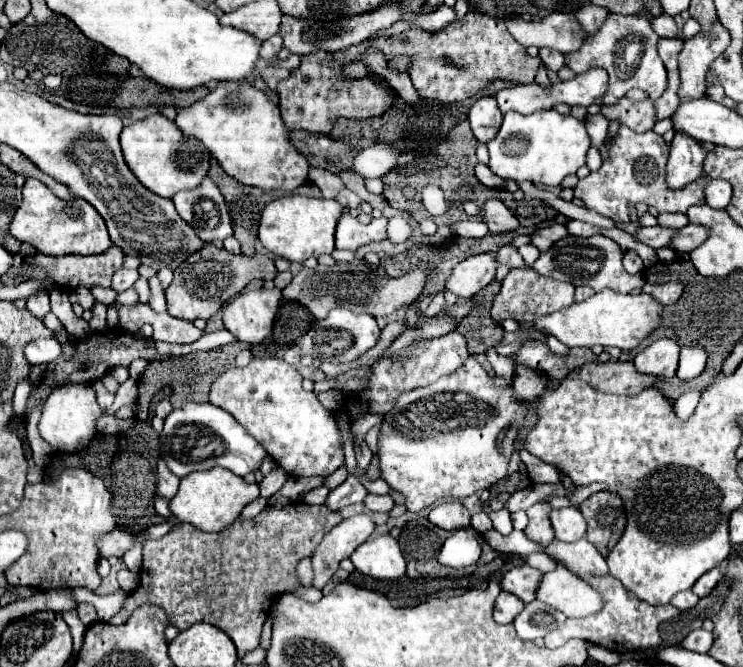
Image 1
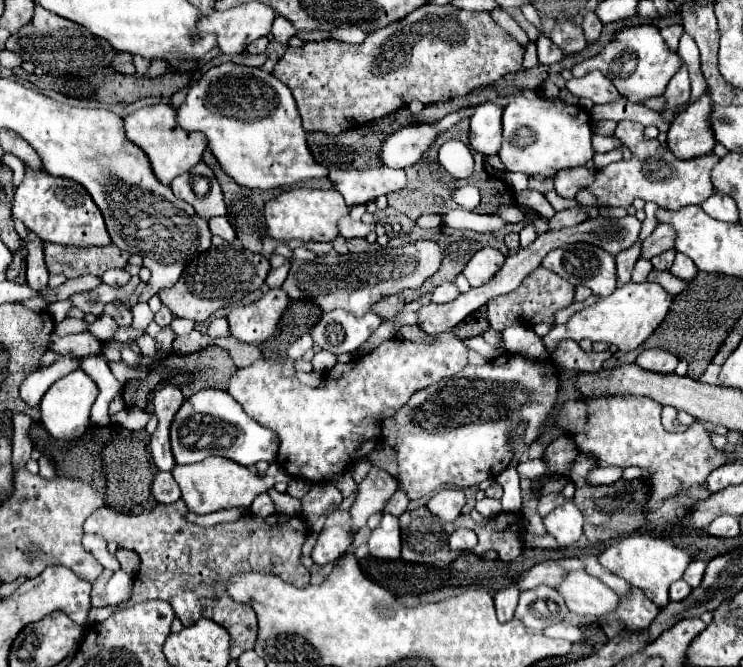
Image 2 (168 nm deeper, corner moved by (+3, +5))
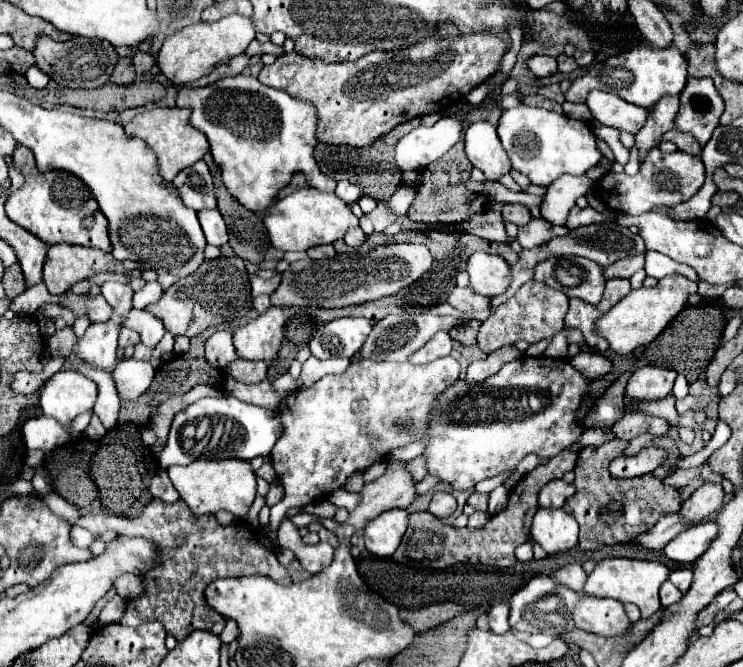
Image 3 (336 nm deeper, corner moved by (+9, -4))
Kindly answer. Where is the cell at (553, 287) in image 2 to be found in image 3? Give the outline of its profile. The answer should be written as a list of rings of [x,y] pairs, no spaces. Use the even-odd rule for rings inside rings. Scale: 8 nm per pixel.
[[[528,280],[512,298],[500,304],[478,330],[478,348],[484,354],[492,354],[506,344],[514,344],[518,338],[528,344],[536,344],[544,338],[552,338],[564,328],[564,316],[568,312],[568,298],[560,290],[552,290],[544,282]]]

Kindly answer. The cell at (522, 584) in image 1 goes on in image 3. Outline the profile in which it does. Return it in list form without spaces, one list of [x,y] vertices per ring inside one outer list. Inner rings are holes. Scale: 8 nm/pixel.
[[[572,562],[572,564],[566,564],[564,568],[560,568],[556,574],[554,574],[556,582],[558,584],[564,584],[576,592],[582,592],[582,586],[586,582],[586,572],[582,568],[582,564],[578,562]]]

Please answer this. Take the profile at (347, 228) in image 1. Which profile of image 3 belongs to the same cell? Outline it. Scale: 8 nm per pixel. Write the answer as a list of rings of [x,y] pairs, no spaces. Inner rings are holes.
[[[356,226],[356,228],[350,228],[350,230],[346,232],[344,240],[346,240],[346,244],[348,244],[348,246],[362,246],[362,244],[364,244],[364,240],[366,240],[366,234],[362,232],[362,228],[360,228],[360,226]]]

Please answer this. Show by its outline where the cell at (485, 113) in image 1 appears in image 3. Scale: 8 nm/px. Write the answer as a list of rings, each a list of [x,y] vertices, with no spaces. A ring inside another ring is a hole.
[[[476,122],[466,130],[466,156],[480,168],[490,182],[498,182],[500,176],[510,172],[510,158],[502,148],[496,128],[490,122]]]

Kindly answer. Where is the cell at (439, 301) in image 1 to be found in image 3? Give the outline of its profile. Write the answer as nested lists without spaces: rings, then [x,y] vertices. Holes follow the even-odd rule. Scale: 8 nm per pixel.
[[[454,288],[448,296],[448,304],[452,304],[458,310],[486,310],[490,308],[492,298],[480,296],[470,288]]]

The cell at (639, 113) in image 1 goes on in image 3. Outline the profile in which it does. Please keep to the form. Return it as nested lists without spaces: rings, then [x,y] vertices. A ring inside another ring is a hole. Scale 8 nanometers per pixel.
[[[670,130],[670,132],[664,134],[662,140],[674,142],[674,144],[678,146],[678,150],[684,150],[684,152],[688,152],[688,154],[692,154],[692,156],[700,156],[700,152],[702,152],[702,146],[700,146],[690,134],[684,134],[684,132]]]

